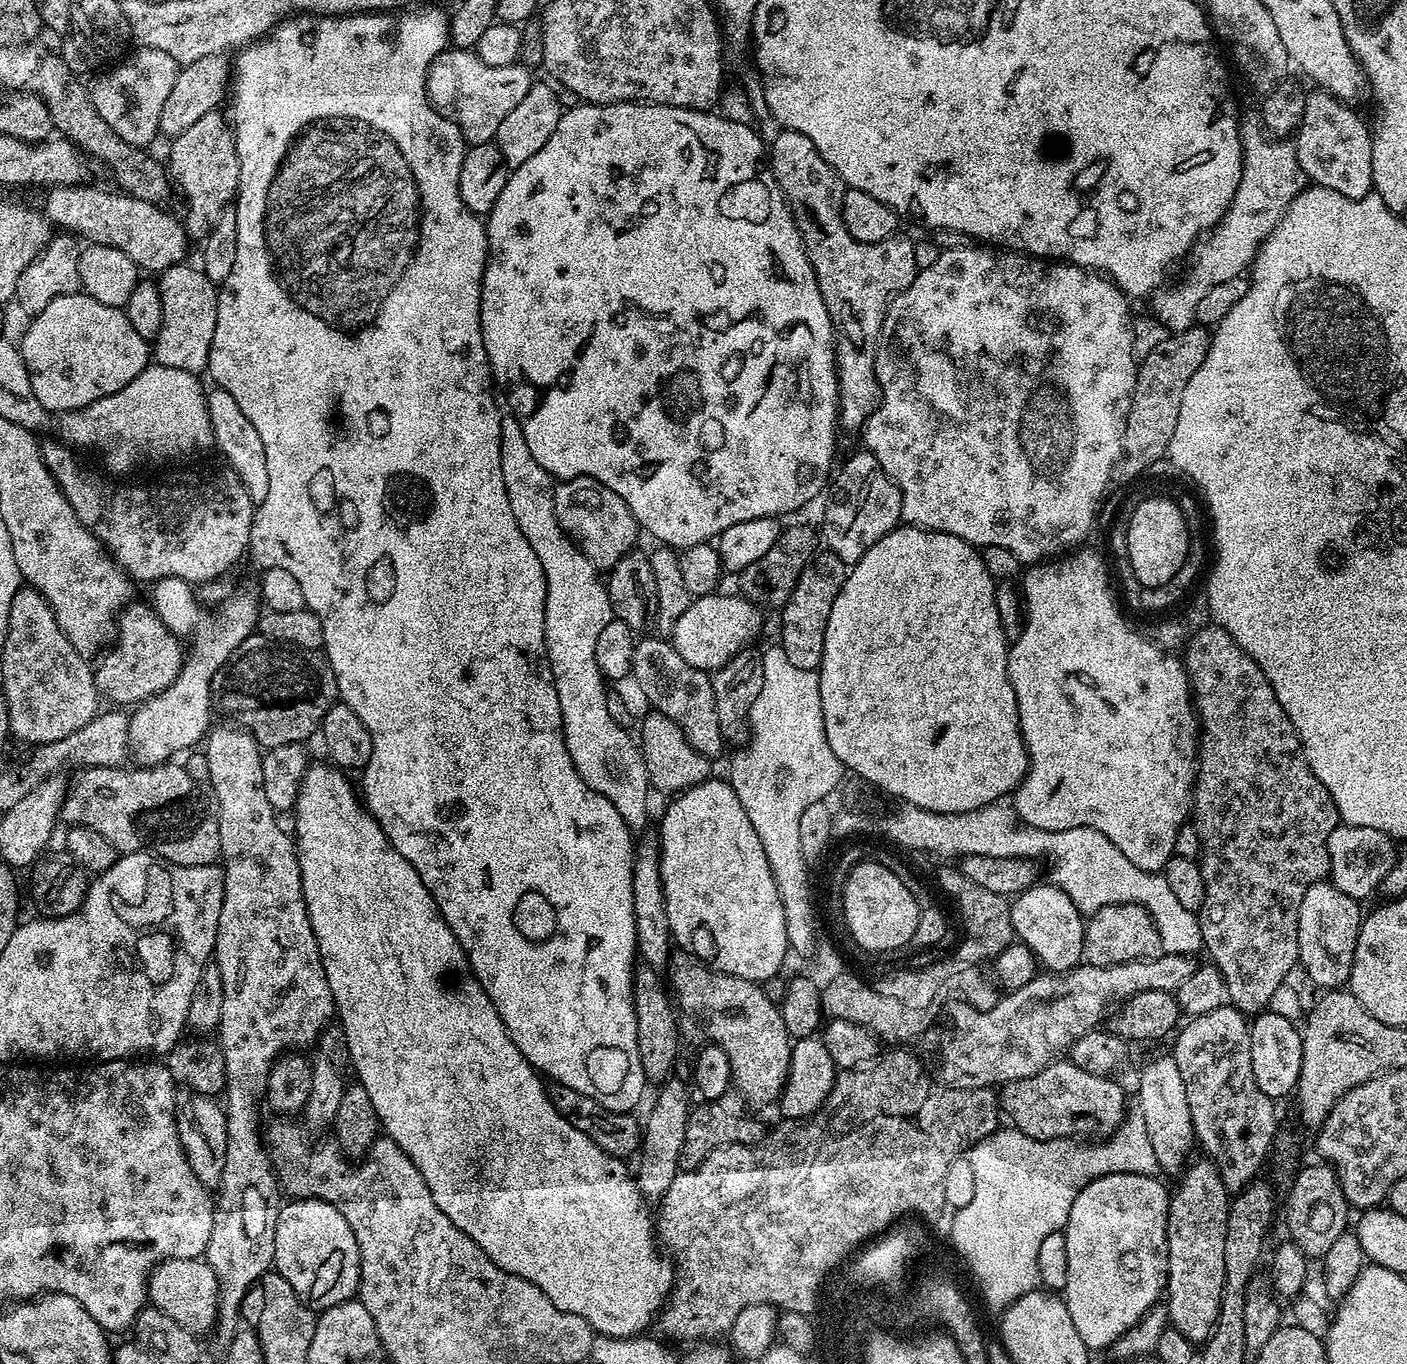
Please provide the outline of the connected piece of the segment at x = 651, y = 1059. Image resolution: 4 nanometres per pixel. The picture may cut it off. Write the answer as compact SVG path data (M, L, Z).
M640 966L632 973L632 1001L634 1002L634 1012L636 1021L638 1022L638 1058L642 1062L642 1070L644 1071L645 1081L664 1082L673 1075L672 1067L676 1064L676 1055L680 1052L680 1024L676 1021L678 1017L678 1008L674 1003L673 997L670 995L669 989L666 987L661 973L657 969L647 966Z

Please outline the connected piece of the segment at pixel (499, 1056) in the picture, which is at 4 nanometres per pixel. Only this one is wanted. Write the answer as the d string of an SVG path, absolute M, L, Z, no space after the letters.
M313 763L300 783L294 809L296 857L300 859L302 894L306 898L310 926L318 942L322 966L326 970L326 982L330 982L330 994L338 1020L340 1016L338 1024L344 1034L346 1056L352 1059L355 1079L366 1090L366 1094L370 1094L370 1102L374 1102L374 1114L380 1119L383 1135L398 1145L410 1158L410 1162L414 1162L414 1166L418 1166L422 1178L426 1178L426 1186L430 1186L430 1194L434 1194L434 1202L438 1202L438 1210L442 1210L442 1214L446 1214L446 1218L450 1218L450 1222L465 1232L484 1251L486 1258L490 1258L502 1270L512 1276L526 1278L526 1282L538 1286L538 1290L542 1290L542 1294L546 1294L546 1298L550 1298L558 1310L566 1310L566 1314L578 1314L590 1325L593 1333L613 1336L619 1340L631 1340L647 1333L647 1328L651 1324L653 1327L671 1293L674 1264L658 1247L654 1220L648 1217L648 1206L640 1193L637 1177L631 1171L628 1173L624 1165L627 1163L621 1157L603 1152L593 1140L582 1134L582 1130L570 1126L570 1122L566 1122L566 1118L554 1110L541 1073L533 1068L518 1046L514 1046L494 1002L478 978L470 974L464 948L442 918L430 890L426 890L422 878L418 878L418 870L414 870L414 866L410 866L410 862L406 862L406 858L394 850L380 823L362 803L357 789L355 792L351 782L344 777L347 775L324 764Z

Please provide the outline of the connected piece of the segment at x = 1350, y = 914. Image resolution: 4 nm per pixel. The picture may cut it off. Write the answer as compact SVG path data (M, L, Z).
M1327 879L1319 880L1306 890L1306 963L1307 979L1320 990L1340 990L1352 973L1354 950L1360 933L1361 905L1350 894L1342 894Z

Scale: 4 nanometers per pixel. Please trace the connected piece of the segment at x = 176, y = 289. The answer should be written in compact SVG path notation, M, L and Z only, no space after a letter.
M175 264L159 275L157 284L162 294L163 322L153 341L152 352L157 363L198 374L207 369L217 325L219 289L199 267L190 264Z

